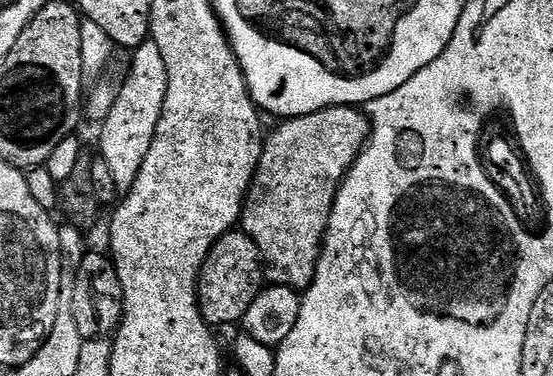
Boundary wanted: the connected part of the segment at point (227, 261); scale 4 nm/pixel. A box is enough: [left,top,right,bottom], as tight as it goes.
[198,232,264,328]

